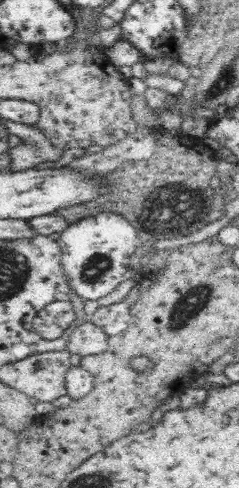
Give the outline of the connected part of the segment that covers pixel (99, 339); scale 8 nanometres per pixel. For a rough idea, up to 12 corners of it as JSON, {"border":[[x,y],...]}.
{"border":[[85,321],[73,329],[65,349],[87,357],[107,348],[107,334]]}

